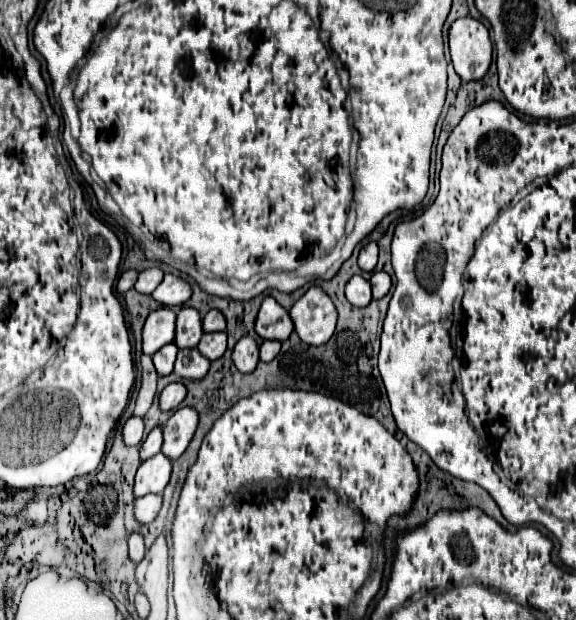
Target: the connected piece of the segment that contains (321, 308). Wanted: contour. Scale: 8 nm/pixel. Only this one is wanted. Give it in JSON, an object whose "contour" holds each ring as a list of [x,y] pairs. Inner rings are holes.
{"contour":[[[311,286],[293,304],[289,316],[297,336],[311,346],[325,344],[335,332],[335,322],[337,322],[335,304],[317,286]]]}

